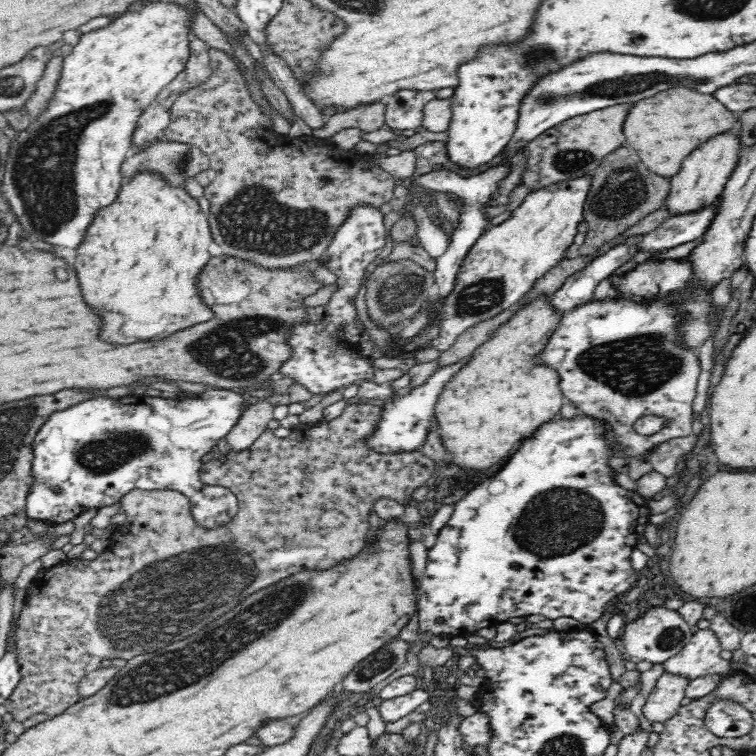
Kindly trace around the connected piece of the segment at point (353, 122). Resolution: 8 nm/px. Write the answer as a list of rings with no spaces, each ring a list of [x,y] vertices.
[[[376,102],[370,106],[358,106],[348,112],[326,117],[326,126],[320,130],[312,130],[313,137],[329,139],[344,128],[357,128],[363,134],[370,134],[376,130],[387,128],[385,124],[384,102]]]

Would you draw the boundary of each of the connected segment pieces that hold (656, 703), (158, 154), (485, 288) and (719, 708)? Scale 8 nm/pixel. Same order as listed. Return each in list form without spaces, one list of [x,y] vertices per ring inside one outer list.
[[[664,672],[658,678],[654,690],[648,694],[643,707],[644,717],[651,722],[664,723],[670,720],[681,708],[680,702],[685,698],[685,691],[691,678]]]
[[[160,137],[157,142],[150,144],[138,153],[126,156],[120,165],[120,174],[124,178],[124,182],[132,180],[140,172],[157,174],[170,188],[185,189],[188,180],[194,179],[198,173],[208,169],[209,166],[209,158],[197,146]]]
[[[582,176],[530,192],[508,220],[497,226],[493,225],[480,236],[474,246],[470,247],[470,252],[466,254],[460,270],[456,273],[452,290],[445,297],[437,296],[434,292],[433,296],[424,302],[427,305],[424,314],[428,316],[428,325],[438,325],[438,336],[428,339],[423,348],[433,348],[440,353],[448,350],[463,333],[492,320],[494,316],[517,304],[534,288],[538,279],[565,259],[566,250],[573,243],[574,235],[578,233],[577,226],[583,220],[590,179],[591,176]]]
[[[719,701],[706,714],[705,724],[715,736],[738,739],[752,732],[754,720],[741,705]]]

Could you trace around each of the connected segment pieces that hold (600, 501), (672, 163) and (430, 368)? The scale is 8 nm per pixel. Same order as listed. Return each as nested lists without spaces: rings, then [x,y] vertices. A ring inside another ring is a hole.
[[[577,413],[571,418],[563,418],[559,415],[548,422],[542,422],[538,430],[534,430],[530,436],[522,438],[522,444],[516,448],[516,452],[508,458],[502,470],[494,474],[492,478],[480,482],[472,492],[468,492],[460,502],[453,504],[452,516],[447,524],[437,535],[436,544],[427,554],[427,565],[421,572],[423,574],[417,585],[417,634],[432,636],[434,638],[451,637],[454,642],[463,640],[463,636],[479,628],[495,626],[504,623],[513,616],[530,616],[530,614],[542,614],[550,620],[555,618],[574,618],[586,627],[594,624],[604,616],[606,604],[615,596],[626,592],[628,588],[636,584],[640,574],[632,565],[632,552],[636,549],[638,540],[644,537],[644,530],[649,524],[651,516],[648,509],[648,499],[624,486],[620,486],[614,479],[615,470],[609,466],[610,459],[616,452],[616,445],[608,438],[608,432],[612,432],[612,425],[604,419]],[[438,618],[444,618],[444,623],[439,624]]]
[[[670,88],[652,98],[632,104],[624,119],[626,144],[632,146],[646,168],[658,176],[673,177],[681,167],[681,162],[708,136],[716,136],[722,130],[738,127],[736,114],[730,114],[725,106],[720,106],[712,94],[700,94],[690,88]]]
[[[436,360],[424,364],[415,364],[406,372],[409,376],[409,383],[404,387],[398,388],[390,396],[388,396],[388,398],[382,400],[380,400],[380,398],[362,398],[360,396],[354,396],[347,399],[343,398],[343,400],[345,400],[347,405],[363,403],[381,408],[382,406],[394,403],[400,397],[408,395],[415,388],[423,385],[437,369]]]

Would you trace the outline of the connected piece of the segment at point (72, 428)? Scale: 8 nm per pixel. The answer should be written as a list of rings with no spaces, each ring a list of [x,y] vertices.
[[[212,389],[203,392],[201,397],[196,398],[178,398],[178,399],[166,399],[166,398],[148,398],[148,396],[124,396],[124,398],[118,398],[118,400],[112,398],[94,398],[94,400],[88,400],[88,402],[82,402],[80,406],[72,406],[64,412],[54,412],[48,418],[48,422],[38,430],[34,442],[32,444],[32,451],[34,451],[34,461],[32,475],[34,475],[34,486],[30,488],[30,494],[26,498],[26,516],[39,520],[48,524],[60,524],[67,520],[72,520],[75,516],[78,516],[80,512],[88,510],[89,508],[104,508],[114,504],[116,500],[121,499],[127,492],[134,489],[146,489],[146,490],[162,490],[172,489],[182,492],[188,498],[190,509],[192,509],[192,515],[196,517],[196,521],[200,525],[206,525],[206,527],[219,527],[225,525],[238,510],[238,503],[235,494],[226,488],[213,488],[211,485],[204,483],[200,476],[200,468],[202,466],[202,456],[210,450],[216,449],[216,440],[226,436],[227,432],[237,423],[238,417],[242,412],[244,402],[242,401],[241,392],[234,392],[226,389]]]

